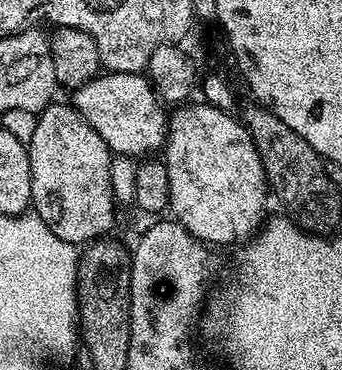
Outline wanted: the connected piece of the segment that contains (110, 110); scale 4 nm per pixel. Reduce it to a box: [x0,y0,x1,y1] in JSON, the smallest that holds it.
[72,72,167,159]

